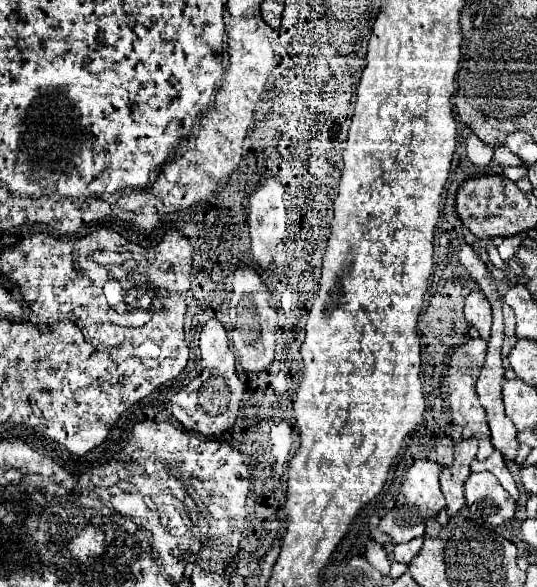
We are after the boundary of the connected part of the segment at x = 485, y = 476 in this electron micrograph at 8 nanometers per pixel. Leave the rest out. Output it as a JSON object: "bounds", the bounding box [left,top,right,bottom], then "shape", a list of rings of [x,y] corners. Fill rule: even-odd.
{"bounds":[464,472,516,526],"shape":[[[472,472],[466,480],[464,494],[468,510],[480,522],[498,526],[514,516],[516,502],[490,472]]]}

